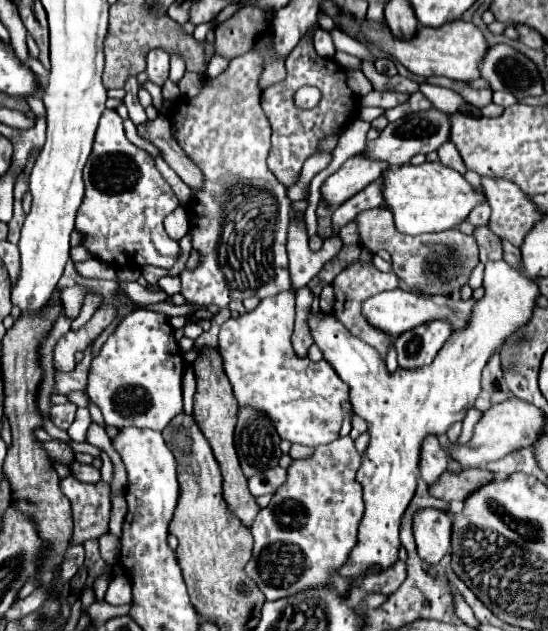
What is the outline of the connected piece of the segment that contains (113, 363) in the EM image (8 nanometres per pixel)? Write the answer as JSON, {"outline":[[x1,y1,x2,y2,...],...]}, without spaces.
{"outline":[[132,309,118,323,116,331,106,339,100,353,92,359,86,393,100,407,108,425,114,425,118,429,134,425,162,431,170,419,182,411,182,373,182,351,174,337,172,325,168,325,168,319,162,313,154,313,150,309]]}

